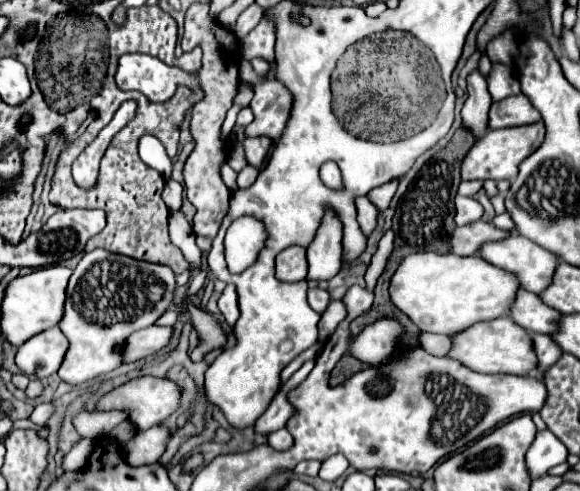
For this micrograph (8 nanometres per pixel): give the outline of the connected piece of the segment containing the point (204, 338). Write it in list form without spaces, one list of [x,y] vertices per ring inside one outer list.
[[[189,304],[187,310],[191,313],[191,318],[193,318],[193,326],[195,326],[195,332],[199,336],[199,344],[195,346],[195,350],[191,352],[191,358],[195,362],[203,360],[205,354],[209,354],[211,350],[215,348],[223,348],[227,344],[227,330],[221,326],[215,319],[215,317],[205,310],[201,310]]]

